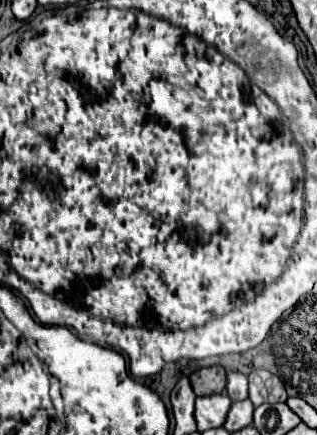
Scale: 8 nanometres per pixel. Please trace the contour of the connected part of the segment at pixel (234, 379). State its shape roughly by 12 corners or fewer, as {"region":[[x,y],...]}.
{"region":[[227,375],[231,401],[247,399],[247,377]]}

